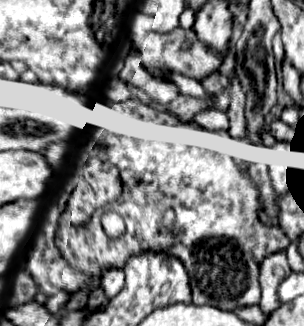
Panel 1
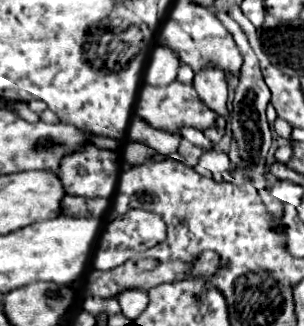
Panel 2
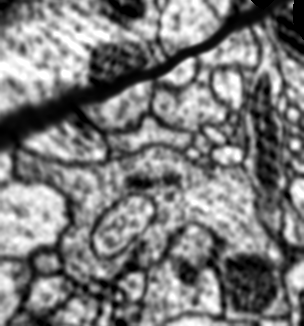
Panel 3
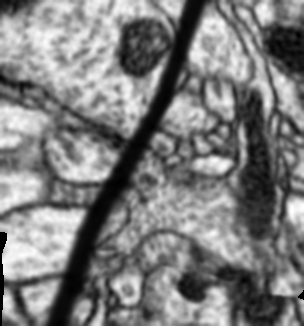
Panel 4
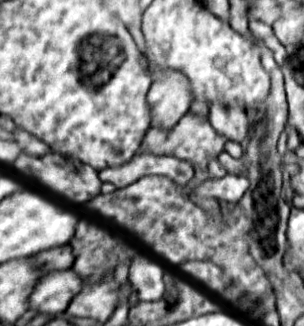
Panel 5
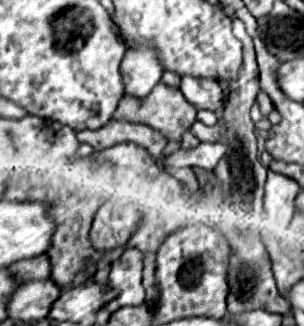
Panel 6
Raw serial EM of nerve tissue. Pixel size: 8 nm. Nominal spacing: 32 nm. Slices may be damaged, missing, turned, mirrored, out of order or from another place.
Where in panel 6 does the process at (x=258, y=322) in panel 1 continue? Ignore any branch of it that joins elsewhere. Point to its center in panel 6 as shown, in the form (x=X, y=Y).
(x=258, y=321)

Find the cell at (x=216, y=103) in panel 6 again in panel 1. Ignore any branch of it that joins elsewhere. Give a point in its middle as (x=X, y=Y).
(x=212, y=27)

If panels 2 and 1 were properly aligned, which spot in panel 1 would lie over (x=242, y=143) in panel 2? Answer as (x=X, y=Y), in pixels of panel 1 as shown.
(x=244, y=97)

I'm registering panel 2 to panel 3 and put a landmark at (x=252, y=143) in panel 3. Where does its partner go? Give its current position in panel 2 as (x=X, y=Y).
(x=238, y=152)

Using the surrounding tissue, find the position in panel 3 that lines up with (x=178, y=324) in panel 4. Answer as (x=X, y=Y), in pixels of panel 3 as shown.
(x=179, y=312)

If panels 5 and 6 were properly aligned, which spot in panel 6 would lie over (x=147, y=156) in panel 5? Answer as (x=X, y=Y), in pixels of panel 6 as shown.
(x=123, y=121)

